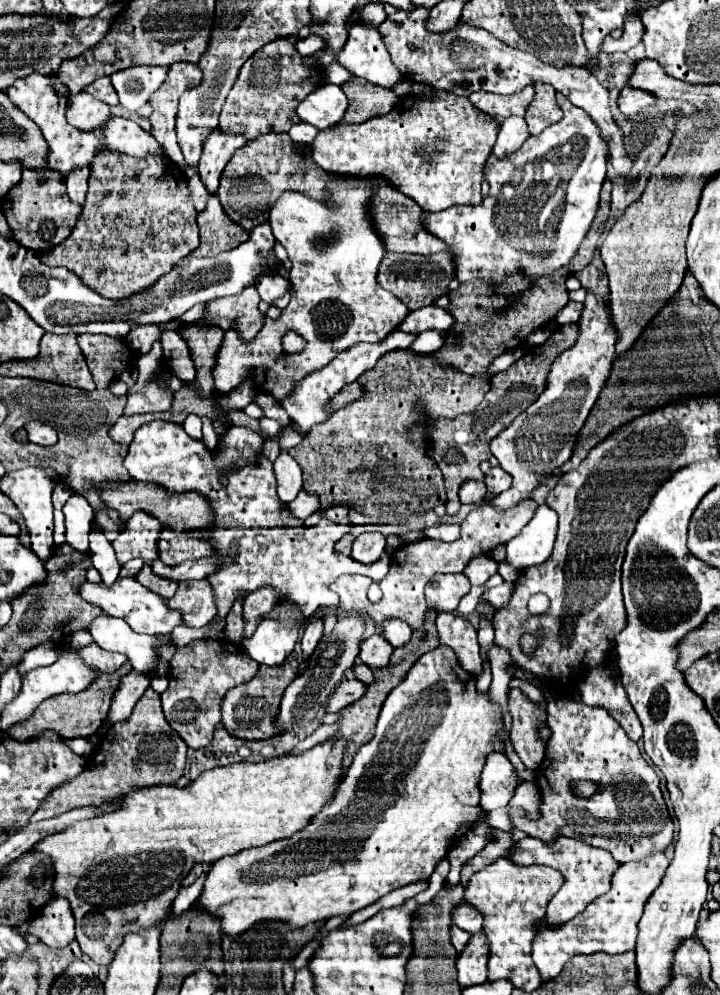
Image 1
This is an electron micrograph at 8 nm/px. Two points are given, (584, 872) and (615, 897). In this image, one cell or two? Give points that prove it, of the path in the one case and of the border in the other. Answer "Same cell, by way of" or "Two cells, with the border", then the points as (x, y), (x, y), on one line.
Two cells, with the border (548, 926), (560, 925), (575, 918), (576, 914), (583, 912), (591, 901), (608, 892), (611, 877), (620, 867), (620, 863)

